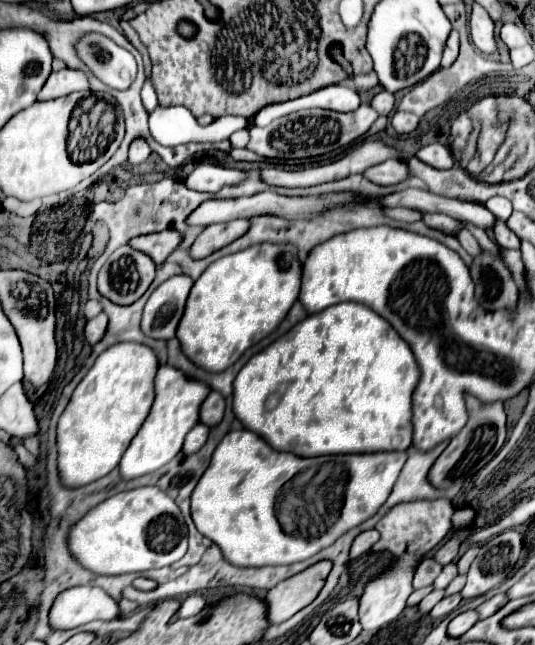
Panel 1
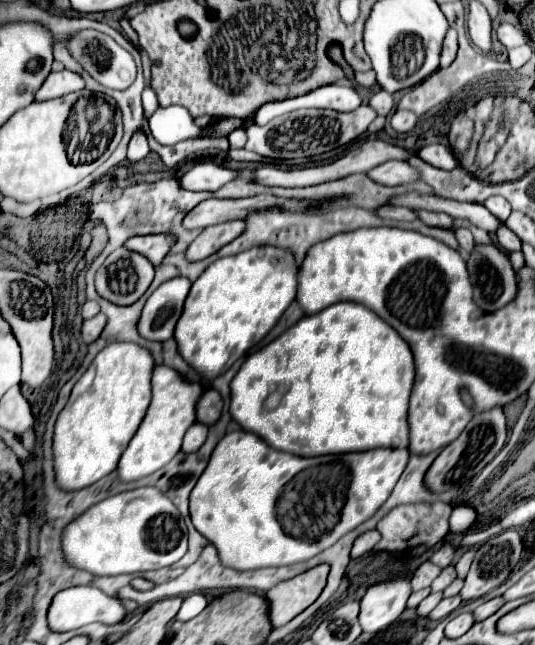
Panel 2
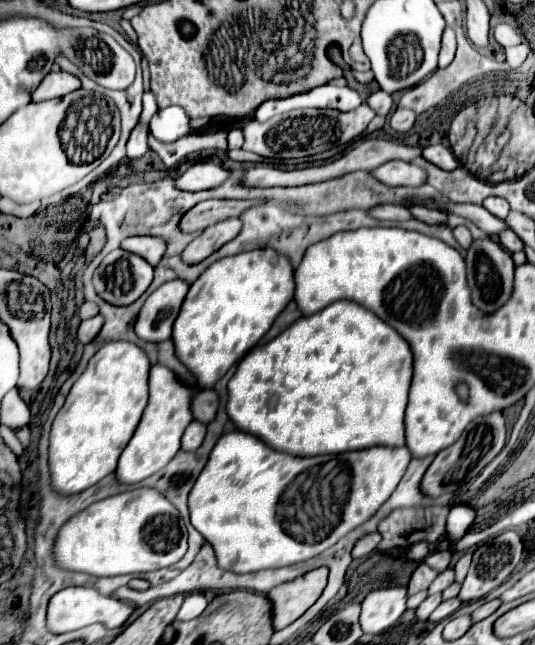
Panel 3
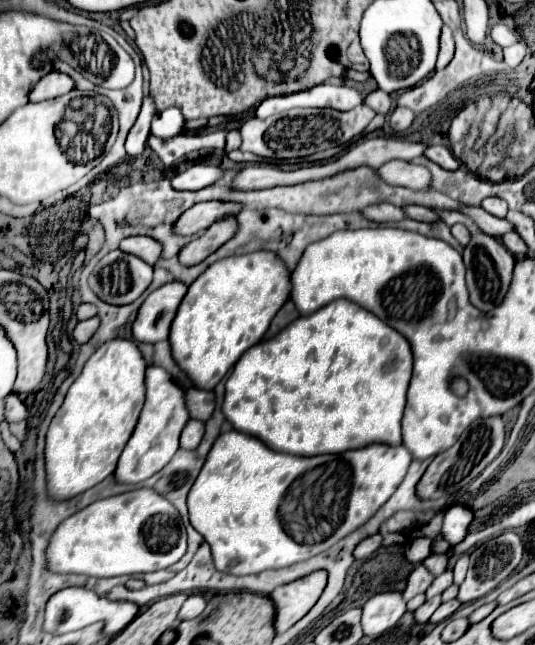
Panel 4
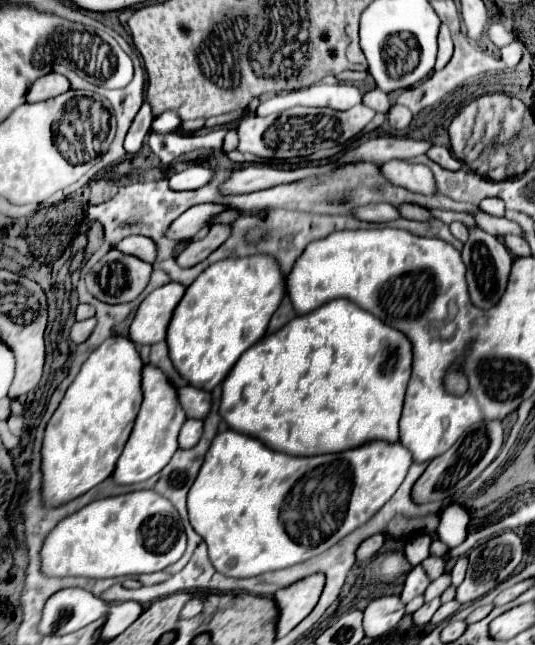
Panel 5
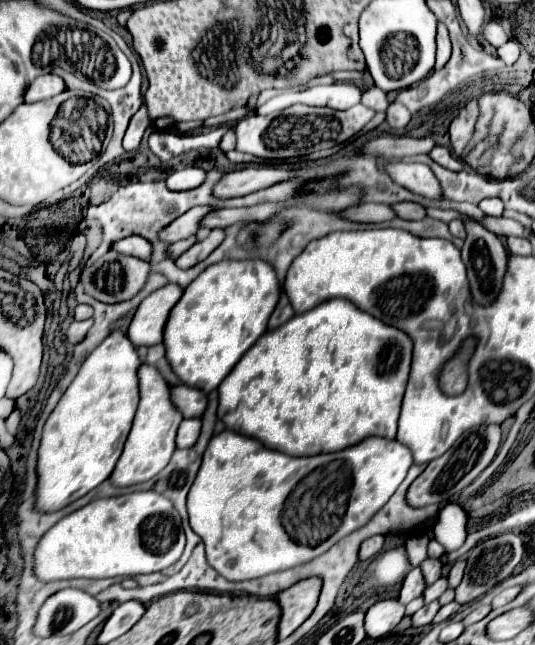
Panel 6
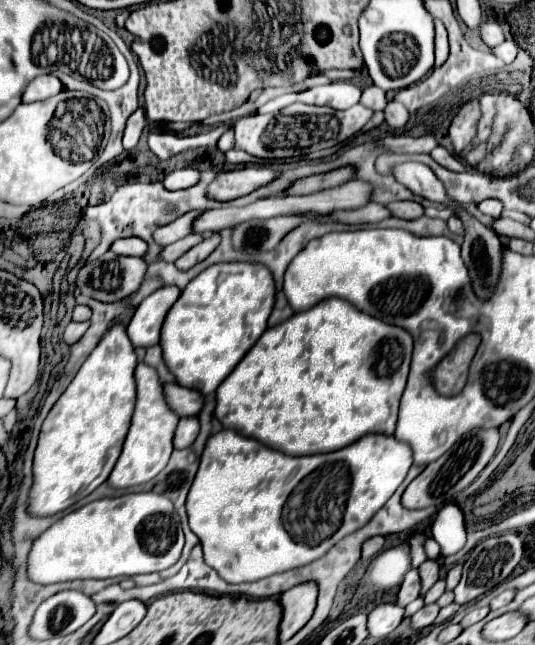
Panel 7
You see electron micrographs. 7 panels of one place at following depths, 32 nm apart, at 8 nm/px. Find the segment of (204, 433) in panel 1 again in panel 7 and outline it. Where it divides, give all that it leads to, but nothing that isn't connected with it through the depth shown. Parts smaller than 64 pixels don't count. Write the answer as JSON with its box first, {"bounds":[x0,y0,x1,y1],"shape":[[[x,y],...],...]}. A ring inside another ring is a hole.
{"bounds":[174,418,200,448],"shape":[[[182,418],[178,428],[176,428],[174,448],[188,448],[188,446],[192,446],[196,436],[198,436],[198,430],[200,430],[198,418]]]}

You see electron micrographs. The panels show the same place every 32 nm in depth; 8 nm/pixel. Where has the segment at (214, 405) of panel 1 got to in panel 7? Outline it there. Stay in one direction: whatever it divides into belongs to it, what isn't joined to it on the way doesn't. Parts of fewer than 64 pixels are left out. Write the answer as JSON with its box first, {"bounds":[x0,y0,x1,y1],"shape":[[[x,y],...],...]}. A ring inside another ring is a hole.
{"bounds":[164,384,204,416],"shape":[[[164,384],[166,402],[180,416],[198,416],[204,406],[204,396],[198,390],[184,388],[180,384]]]}

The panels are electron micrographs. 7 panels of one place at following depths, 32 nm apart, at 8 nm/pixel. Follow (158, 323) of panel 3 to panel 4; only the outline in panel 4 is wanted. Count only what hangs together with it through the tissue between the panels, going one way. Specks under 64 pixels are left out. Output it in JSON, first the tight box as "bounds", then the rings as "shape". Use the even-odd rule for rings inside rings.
{"bounds":[132,282,188,344],"shape":[[[168,282],[154,290],[138,310],[138,316],[132,324],[132,334],[138,342],[156,344],[168,340],[170,324],[176,316],[176,310],[186,296],[188,286],[184,282]]]}

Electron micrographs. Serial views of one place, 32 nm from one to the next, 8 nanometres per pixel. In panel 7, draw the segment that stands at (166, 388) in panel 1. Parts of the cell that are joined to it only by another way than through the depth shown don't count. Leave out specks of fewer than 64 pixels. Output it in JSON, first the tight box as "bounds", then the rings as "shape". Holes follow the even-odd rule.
{"bounds":[108,362,180,488],"shape":[[[140,362],[136,368],[136,384],[138,384],[138,402],[132,416],[132,426],[124,442],[124,450],[108,478],[108,484],[112,488],[130,488],[130,486],[138,486],[152,480],[168,464],[168,458],[174,450],[172,438],[174,438],[174,430],[178,426],[180,416],[172,412],[168,404],[164,404],[166,402],[164,382],[158,378],[152,366]]]}

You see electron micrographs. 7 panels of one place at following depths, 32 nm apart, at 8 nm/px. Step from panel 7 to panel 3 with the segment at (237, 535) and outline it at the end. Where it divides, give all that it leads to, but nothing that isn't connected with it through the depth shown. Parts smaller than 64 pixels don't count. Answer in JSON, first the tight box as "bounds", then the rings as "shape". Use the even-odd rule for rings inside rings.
{"bounds":[190,430,412,572],"shape":[[[234,430],[226,432],[210,452],[210,458],[198,476],[190,498],[192,526],[214,546],[220,568],[232,572],[258,572],[264,568],[282,568],[318,556],[334,546],[342,536],[364,524],[390,498],[404,468],[412,460],[408,448],[372,446],[366,450],[300,458],[272,450],[260,438]]]}

